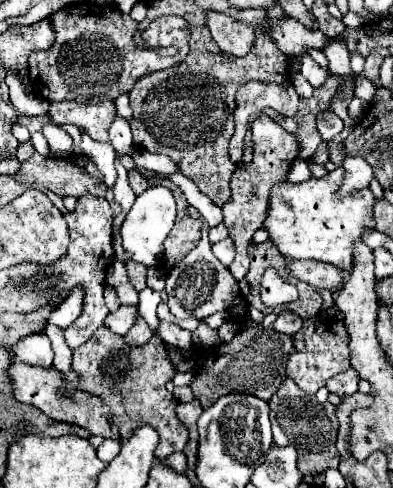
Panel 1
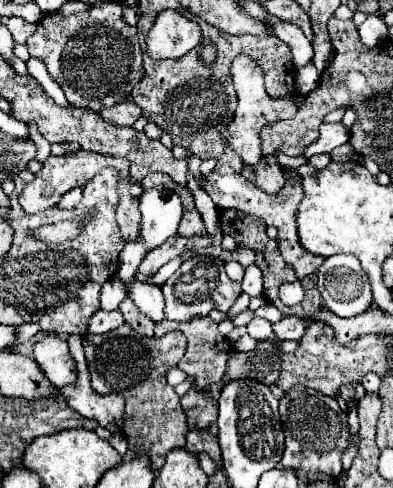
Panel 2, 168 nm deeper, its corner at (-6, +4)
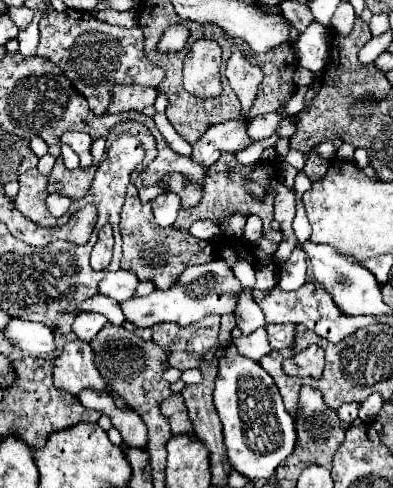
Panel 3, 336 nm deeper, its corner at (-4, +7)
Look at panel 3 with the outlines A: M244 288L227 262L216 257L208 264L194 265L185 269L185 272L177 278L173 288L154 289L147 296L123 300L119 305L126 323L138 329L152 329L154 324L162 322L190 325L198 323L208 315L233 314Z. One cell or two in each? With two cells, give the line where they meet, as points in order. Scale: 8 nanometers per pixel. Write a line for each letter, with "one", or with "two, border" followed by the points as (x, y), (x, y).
A: one

